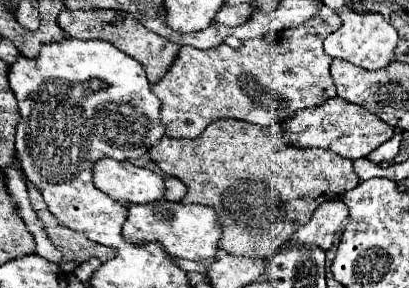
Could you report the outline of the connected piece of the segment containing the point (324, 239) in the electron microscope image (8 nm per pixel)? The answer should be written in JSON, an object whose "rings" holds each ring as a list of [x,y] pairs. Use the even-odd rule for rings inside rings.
{"rings":[[[342,199],[326,201],[312,213],[308,223],[298,225],[294,239],[290,243],[316,243],[328,251],[346,221],[348,221],[348,209],[344,201]]]}

